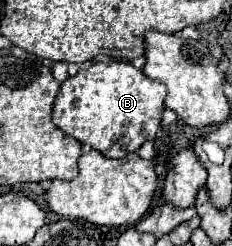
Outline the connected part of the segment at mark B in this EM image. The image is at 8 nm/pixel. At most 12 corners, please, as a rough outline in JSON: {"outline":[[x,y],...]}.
{"outline":[[81,67],[53,123],[111,159],[153,141],[167,85]]}

